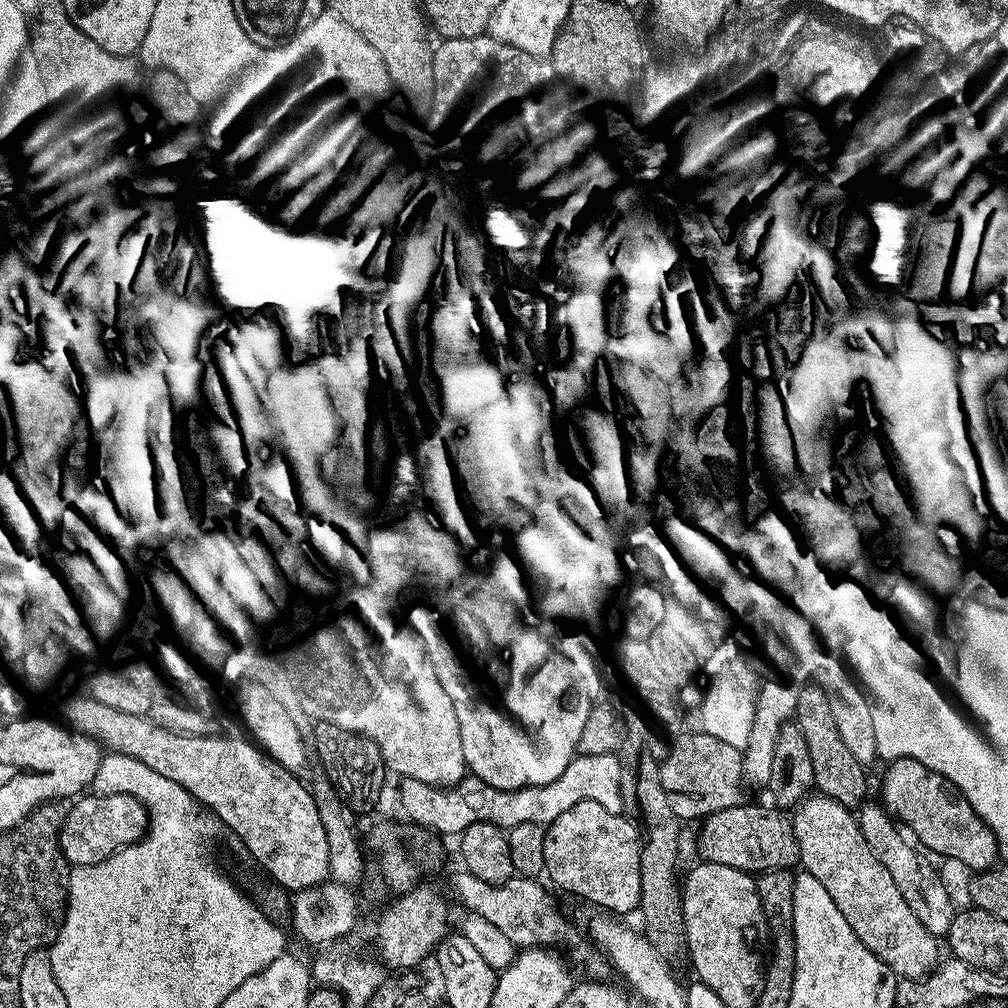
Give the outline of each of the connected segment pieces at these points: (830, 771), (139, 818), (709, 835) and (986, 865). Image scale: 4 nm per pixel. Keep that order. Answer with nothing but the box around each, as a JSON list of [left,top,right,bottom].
[[794,682,868,809],[60,794,150,868],[698,802,800,874],[881,756,1000,872]]

